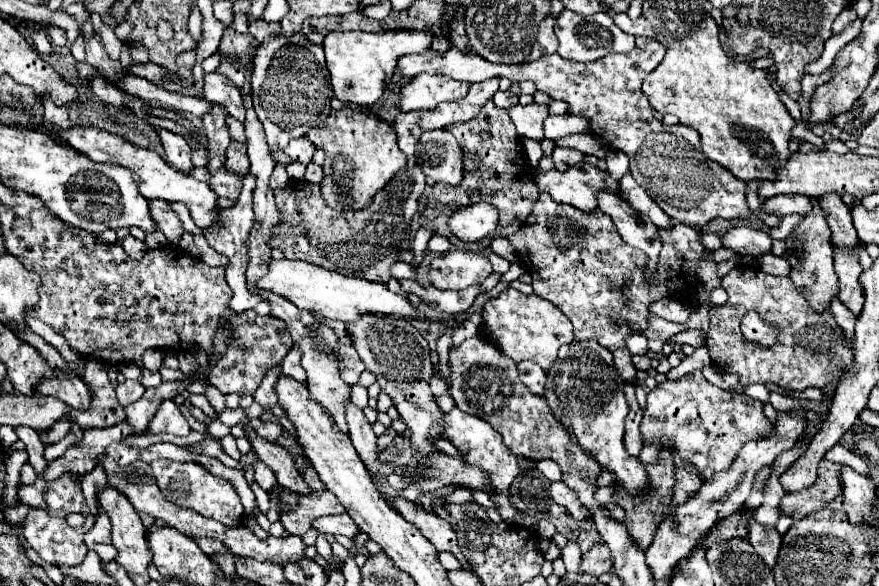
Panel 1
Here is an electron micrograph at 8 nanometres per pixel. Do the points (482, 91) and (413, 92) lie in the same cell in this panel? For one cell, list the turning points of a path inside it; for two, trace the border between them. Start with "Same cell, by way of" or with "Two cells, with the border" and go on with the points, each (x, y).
Two cells, with the border (401, 112), (412, 112), (415, 110), (433, 109), (436, 108), (438, 105), (444, 104), (445, 102), (459, 101), (468, 94), (471, 84)

